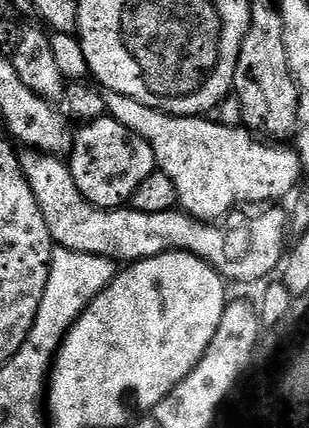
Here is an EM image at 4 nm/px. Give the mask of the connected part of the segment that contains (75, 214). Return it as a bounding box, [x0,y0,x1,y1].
[20,149,288,284]

